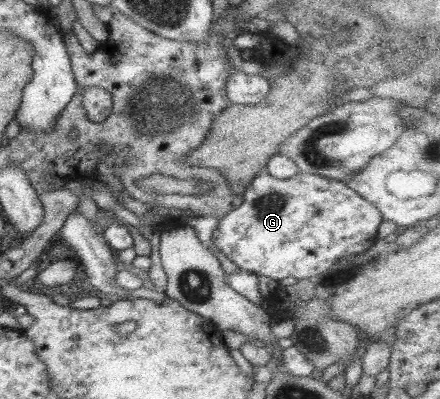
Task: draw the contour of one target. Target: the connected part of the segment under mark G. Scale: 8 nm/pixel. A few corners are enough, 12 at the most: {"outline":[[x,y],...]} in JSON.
{"outline":[[255,175],[211,240],[229,267],[304,280],[377,240],[342,181]]}

